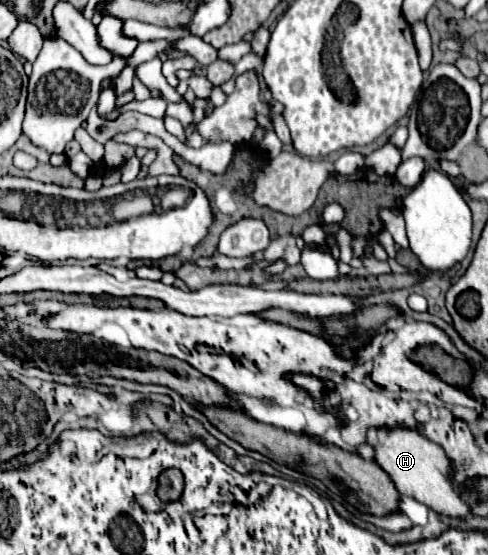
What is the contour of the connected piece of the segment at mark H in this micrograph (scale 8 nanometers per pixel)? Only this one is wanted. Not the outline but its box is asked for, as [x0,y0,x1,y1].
[375,427,471,517]

